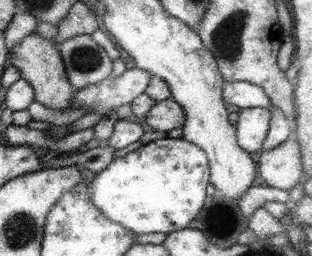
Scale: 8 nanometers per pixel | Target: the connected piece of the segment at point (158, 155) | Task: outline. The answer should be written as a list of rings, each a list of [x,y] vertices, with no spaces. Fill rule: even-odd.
[[[161,138],[142,144],[140,149],[114,159],[106,169],[94,175],[90,181],[87,193],[91,203],[102,215],[110,221],[129,229],[134,235],[144,233],[172,233],[186,229],[190,221],[203,208],[208,195],[206,187],[209,184],[209,162],[205,152],[182,138]]]

